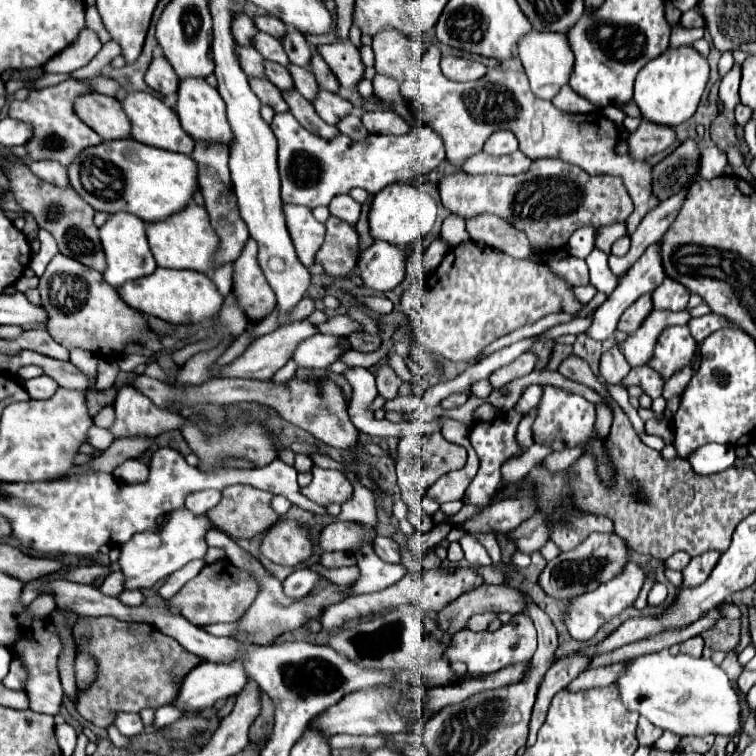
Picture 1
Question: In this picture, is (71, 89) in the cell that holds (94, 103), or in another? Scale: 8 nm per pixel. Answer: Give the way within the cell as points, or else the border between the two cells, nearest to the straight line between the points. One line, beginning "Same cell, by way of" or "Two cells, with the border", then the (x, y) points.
Two cells, with the border (95, 91), (91, 94), (82, 94), (76, 98), (75, 113), (103, 141)

